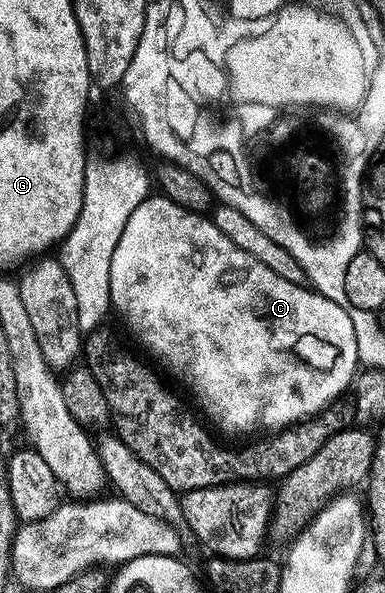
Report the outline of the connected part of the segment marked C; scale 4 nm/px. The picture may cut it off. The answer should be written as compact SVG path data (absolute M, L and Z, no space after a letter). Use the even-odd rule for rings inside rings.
M158 193L141 201L137 209L125 221L125 229L121 229L121 241L117 241L117 249L113 249L113 261L109 261L109 293L114 314L123 318L125 326L131 330L131 335L144 347L151 351L151 355L171 375L176 375L187 386L189 394L195 398L197 406L203 410L202 418L208 424L215 423L219 431L227 435L251 435L254 431L267 431L266 433L278 433L284 427L294 427L297 423L313 419L326 411L336 402L335 399L343 390L354 384L357 368L360 366L357 351L356 334L353 329L353 321L345 308L340 307L334 301L329 301L321 296L310 286L285 281L285 277L277 277L273 269L261 265L261 261L253 261L249 253L243 249L237 249L221 229L210 218L202 214L187 211L181 205L169 201Z

